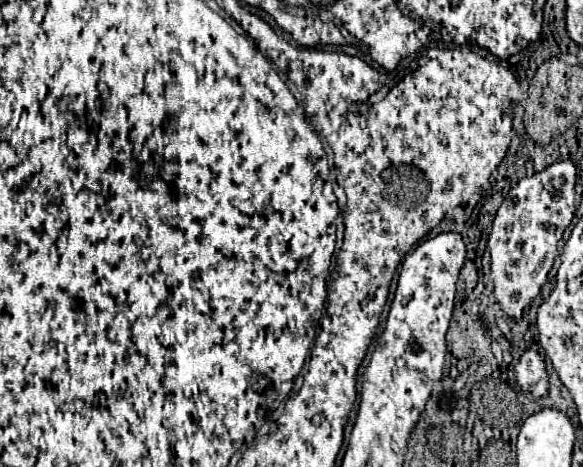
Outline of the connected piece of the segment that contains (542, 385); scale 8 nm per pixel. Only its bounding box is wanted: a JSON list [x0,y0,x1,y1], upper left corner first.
[515,349,549,397]

